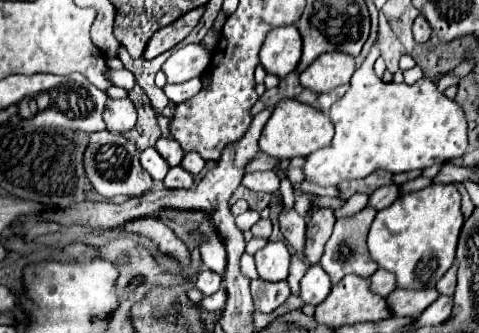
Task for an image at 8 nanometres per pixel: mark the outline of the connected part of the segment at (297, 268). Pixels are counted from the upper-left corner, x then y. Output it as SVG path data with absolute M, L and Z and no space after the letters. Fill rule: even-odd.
M291 255L291 266L289 269L289 276L287 278L288 284L291 289L291 293L299 296L300 292L300 279L305 274L308 266L304 261L296 255Z

